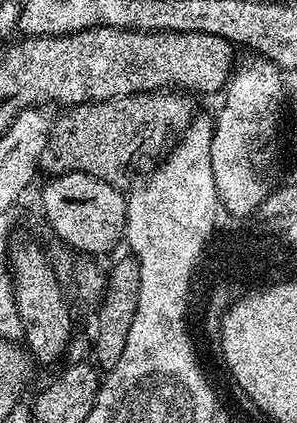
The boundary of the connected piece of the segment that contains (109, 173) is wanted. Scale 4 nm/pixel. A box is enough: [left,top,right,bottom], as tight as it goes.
[40,89,195,188]

